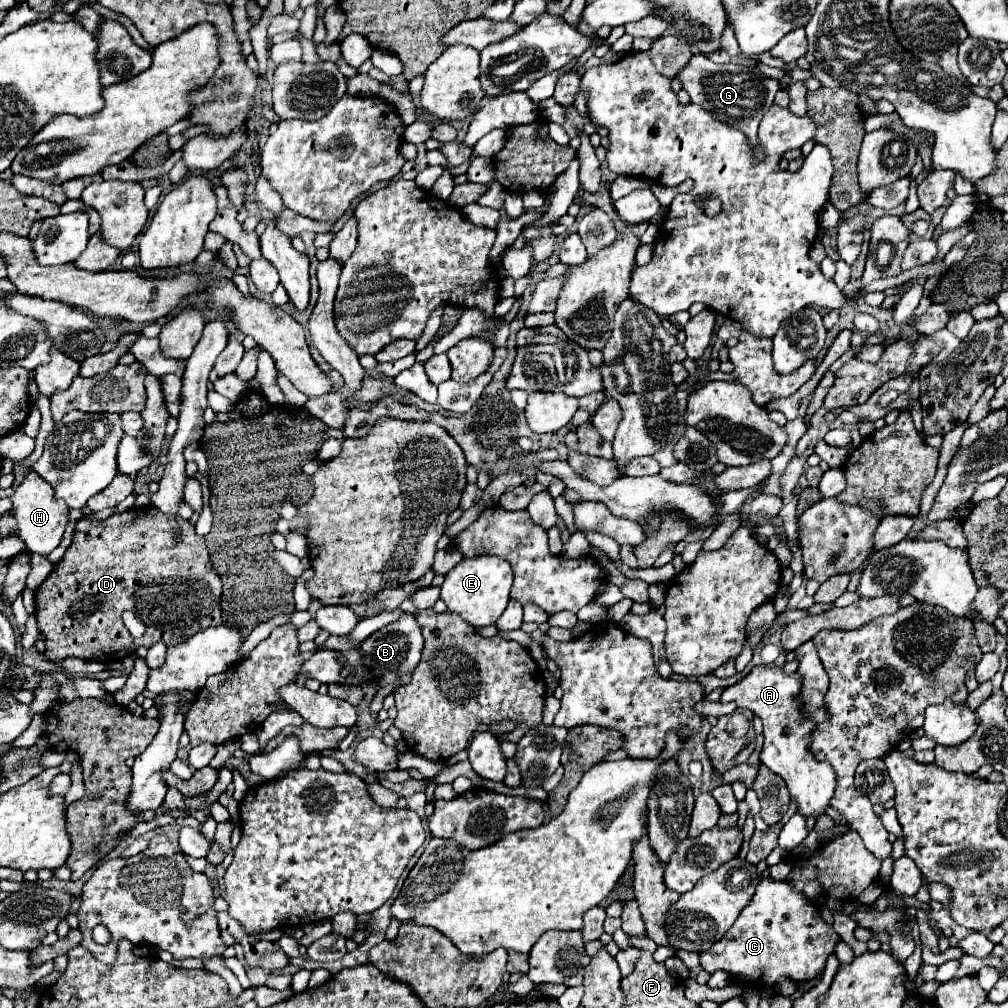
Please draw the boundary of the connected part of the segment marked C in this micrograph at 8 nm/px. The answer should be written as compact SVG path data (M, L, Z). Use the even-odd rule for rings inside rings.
M765 877L757 885L751 903L725 933L723 941L701 953L701 967L707 973L723 969L749 985L777 983L781 975L787 975L797 983L805 983L821 975L825 961L837 943L839 935L823 921L819 909L809 903L803 893L795 891L787 881L773 881Z

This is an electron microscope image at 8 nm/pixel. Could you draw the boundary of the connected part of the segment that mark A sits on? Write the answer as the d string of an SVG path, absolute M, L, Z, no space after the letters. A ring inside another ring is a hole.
M757 665L745 679L735 683L733 687L727 687L723 691L721 701L723 703L735 701L739 707L751 709L763 721L765 745L761 751L761 763L767 765L773 773L783 777L791 797L797 799L797 811L801 815L819 817L825 813L833 797L835 771L825 761L817 761L809 749L809 745L813 743L813 731L817 723L809 721L809 717L803 715L801 683L803 679L799 673L785 675L783 667ZM797 697L799 697L799 711L797 711Z

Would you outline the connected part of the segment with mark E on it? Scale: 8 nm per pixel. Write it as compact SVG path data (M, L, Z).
M479 555L475 559L463 559L445 575L445 583L441 585L441 599L447 603L449 611L459 613L473 627L485 627L493 625L507 607L511 583L513 571L505 559L493 555Z

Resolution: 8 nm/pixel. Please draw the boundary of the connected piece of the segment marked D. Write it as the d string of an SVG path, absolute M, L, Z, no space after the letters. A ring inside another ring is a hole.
M153 505L131 507L123 513L113 513L103 521L81 519L63 559L35 591L35 619L47 643L43 655L51 663L79 657L109 665L135 653L141 645L151 647L159 641L177 645L207 627L221 625L221 579L211 567L205 539L195 533L189 521L179 521L179 527L181 541L175 541L175 529L171 527L169 517ZM127 609L135 611L147 625L147 633L141 639L131 637L121 621L121 613Z

